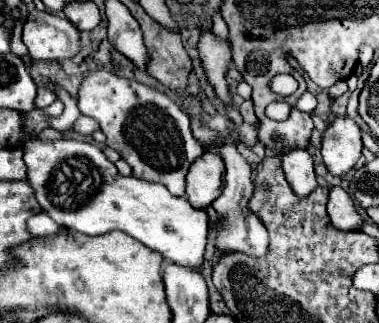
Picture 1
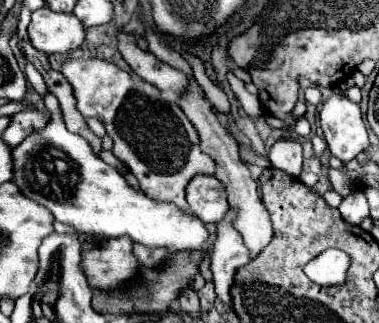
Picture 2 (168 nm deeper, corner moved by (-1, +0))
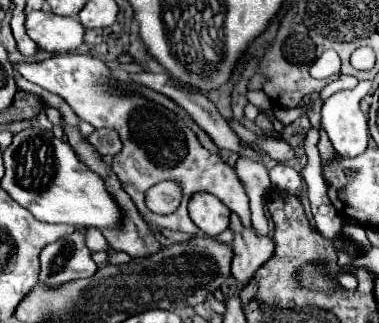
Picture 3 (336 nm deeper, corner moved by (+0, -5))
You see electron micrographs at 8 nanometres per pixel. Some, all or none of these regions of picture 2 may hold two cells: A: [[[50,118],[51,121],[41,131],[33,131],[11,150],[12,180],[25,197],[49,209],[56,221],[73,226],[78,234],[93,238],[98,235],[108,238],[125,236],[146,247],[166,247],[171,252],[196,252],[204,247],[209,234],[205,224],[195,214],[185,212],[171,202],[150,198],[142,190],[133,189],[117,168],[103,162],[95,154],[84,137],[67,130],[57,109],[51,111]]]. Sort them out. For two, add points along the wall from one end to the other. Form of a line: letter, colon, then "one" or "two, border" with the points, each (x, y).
A: one

